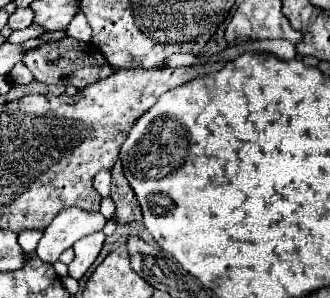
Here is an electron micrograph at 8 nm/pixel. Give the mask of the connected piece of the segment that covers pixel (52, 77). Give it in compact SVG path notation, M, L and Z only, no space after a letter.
M64 37L62 41L54 41L54 43L44 43L38 49L32 49L32 53L26 53L24 63L32 71L34 79L40 83L74 85L78 89L84 89L86 85L96 83L96 81L110 77L114 73L114 69L102 57L102 53L96 49L96 45L76 41L72 37Z

